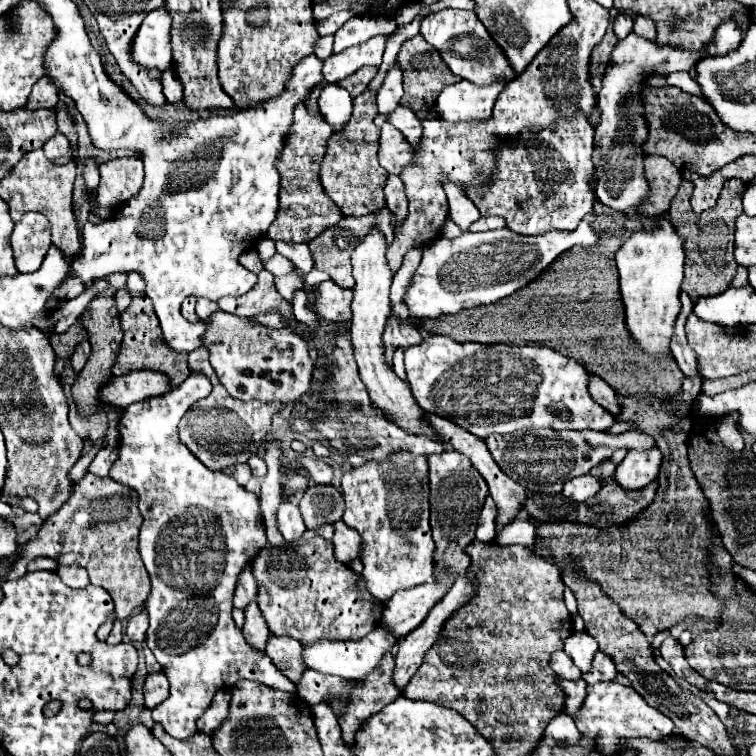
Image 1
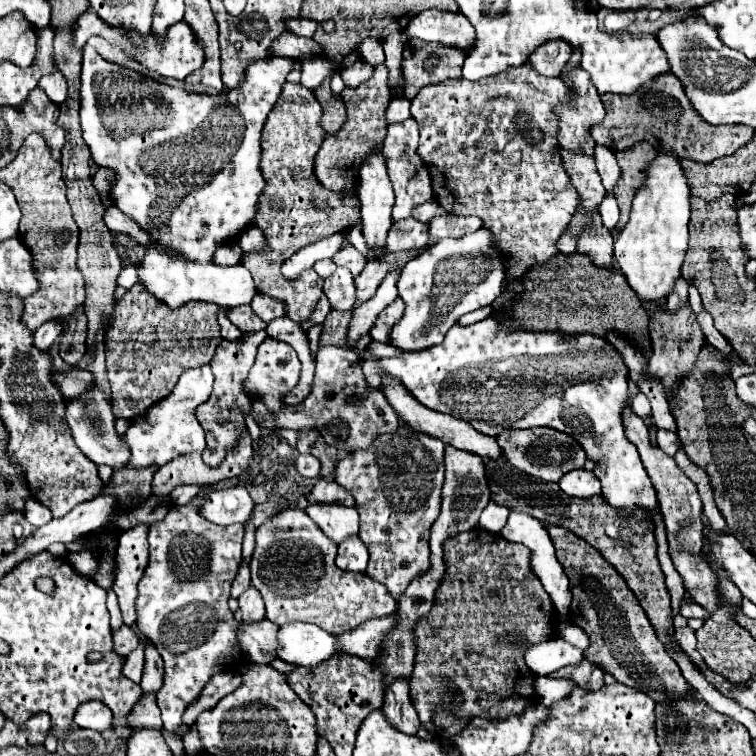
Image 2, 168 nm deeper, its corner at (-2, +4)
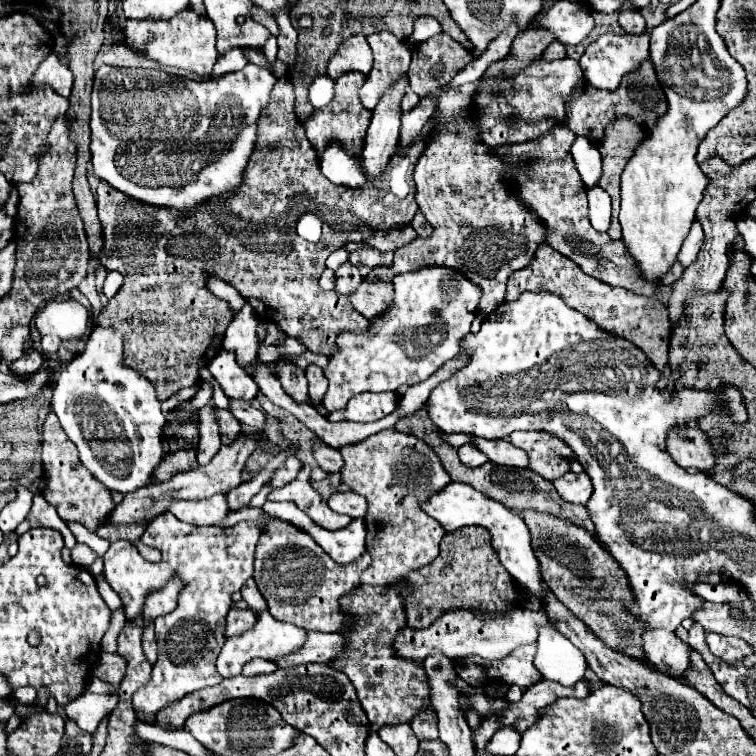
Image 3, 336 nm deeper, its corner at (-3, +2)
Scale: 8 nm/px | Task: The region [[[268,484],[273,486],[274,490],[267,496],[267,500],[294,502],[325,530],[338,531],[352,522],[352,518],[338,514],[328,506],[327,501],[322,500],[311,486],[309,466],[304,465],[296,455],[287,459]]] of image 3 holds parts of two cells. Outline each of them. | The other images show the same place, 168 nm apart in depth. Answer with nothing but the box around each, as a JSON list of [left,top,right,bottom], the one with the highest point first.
[[268,455,303,489],[267,465,352,531]]

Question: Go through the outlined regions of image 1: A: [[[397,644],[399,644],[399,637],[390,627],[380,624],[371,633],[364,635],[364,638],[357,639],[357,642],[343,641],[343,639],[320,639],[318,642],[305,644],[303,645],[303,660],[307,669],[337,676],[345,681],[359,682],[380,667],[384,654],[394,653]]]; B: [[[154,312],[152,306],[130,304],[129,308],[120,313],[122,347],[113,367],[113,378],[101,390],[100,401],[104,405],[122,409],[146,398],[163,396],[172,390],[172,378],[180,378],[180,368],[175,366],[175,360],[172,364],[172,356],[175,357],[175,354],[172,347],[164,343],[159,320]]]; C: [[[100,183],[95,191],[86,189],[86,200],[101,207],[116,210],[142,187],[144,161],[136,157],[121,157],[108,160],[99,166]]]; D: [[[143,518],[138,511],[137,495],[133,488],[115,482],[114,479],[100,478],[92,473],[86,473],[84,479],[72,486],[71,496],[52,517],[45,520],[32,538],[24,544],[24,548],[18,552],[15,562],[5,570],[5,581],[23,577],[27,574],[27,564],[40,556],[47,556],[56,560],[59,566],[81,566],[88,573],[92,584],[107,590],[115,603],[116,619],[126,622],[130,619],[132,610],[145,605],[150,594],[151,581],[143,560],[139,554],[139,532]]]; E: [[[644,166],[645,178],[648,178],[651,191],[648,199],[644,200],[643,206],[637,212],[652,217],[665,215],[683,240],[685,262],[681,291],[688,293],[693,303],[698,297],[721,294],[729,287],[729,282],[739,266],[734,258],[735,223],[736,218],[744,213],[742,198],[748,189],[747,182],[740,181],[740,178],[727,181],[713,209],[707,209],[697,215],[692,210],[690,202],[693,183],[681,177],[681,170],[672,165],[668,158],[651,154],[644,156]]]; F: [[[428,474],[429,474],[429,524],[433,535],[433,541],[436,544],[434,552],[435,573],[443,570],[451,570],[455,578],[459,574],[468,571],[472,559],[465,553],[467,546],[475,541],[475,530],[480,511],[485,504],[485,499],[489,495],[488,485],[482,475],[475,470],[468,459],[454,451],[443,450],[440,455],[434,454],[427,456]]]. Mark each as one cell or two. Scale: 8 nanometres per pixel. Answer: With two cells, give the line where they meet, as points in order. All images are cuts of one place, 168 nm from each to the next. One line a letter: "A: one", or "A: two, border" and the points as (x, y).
A: one
B: two, border (113, 375), (124, 375), (134, 369), (149, 369), (165, 373), (171, 379)
C: one
D: one
E: two, border (683, 179), (677, 187), (666, 215)
F: one

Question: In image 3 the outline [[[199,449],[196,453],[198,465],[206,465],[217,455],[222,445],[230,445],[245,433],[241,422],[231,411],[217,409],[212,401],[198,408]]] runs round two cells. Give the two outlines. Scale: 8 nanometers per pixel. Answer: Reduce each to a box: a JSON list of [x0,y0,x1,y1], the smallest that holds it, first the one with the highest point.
[[196,401,221,465],[216,409,245,445]]

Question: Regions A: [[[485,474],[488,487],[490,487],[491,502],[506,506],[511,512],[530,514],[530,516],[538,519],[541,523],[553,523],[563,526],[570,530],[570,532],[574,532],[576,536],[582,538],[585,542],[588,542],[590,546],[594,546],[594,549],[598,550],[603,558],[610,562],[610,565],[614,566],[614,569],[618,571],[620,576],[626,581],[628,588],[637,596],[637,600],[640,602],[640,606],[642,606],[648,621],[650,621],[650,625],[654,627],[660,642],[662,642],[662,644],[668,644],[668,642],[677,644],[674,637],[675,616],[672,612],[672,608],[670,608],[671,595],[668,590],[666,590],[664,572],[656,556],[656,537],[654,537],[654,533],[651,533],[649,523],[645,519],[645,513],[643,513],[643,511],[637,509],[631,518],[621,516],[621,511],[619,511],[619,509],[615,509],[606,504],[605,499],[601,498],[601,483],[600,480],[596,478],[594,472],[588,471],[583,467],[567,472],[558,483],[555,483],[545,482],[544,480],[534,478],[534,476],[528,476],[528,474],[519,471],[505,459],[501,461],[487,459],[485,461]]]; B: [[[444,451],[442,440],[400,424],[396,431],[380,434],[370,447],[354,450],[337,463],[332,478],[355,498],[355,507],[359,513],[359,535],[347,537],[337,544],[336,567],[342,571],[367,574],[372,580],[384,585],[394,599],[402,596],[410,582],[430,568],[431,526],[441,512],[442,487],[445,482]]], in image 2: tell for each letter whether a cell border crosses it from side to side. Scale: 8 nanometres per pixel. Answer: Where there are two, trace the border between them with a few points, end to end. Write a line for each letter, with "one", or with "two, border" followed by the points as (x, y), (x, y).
A: two, border (557, 483), (565, 493), (572, 497), (587, 498), (597, 494), (600, 495)
B: two, border (359, 535), (358, 537), (366, 546), (368, 552), (365, 572)

